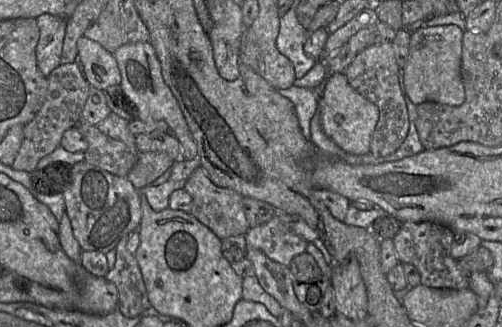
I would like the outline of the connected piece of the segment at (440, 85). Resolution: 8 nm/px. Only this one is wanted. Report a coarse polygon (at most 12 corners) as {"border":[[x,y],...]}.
{"border":[[411,29],[403,68],[415,105],[460,106],[463,31]]}

